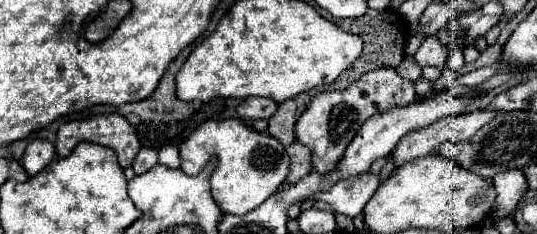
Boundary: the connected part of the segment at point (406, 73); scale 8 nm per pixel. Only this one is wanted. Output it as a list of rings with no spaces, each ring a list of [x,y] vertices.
[[[405,56],[403,62],[401,62],[395,70],[397,70],[397,74],[399,74],[401,78],[411,80],[411,82],[415,82],[415,80],[421,76],[421,66],[415,62],[413,56]]]

